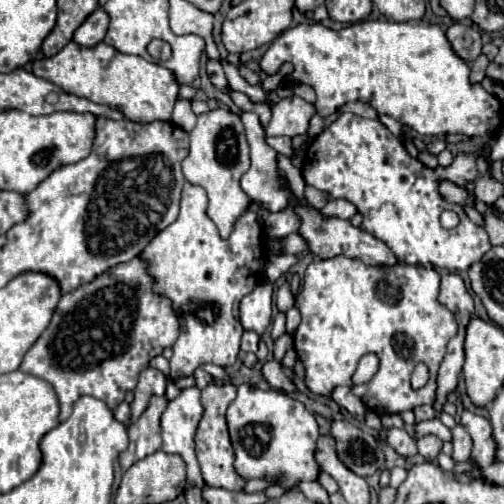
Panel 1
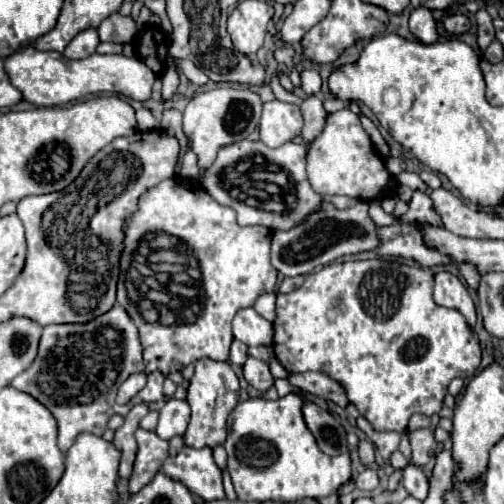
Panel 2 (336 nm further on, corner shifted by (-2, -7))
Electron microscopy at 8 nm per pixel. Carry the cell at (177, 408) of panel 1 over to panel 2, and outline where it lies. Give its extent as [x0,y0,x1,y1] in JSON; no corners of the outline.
[156,399,190,439]

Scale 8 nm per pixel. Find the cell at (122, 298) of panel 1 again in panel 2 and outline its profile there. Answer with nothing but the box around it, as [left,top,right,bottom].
[12,303,164,453]

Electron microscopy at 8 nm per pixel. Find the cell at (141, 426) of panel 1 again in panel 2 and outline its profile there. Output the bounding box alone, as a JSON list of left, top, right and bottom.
[130,429,168,493]

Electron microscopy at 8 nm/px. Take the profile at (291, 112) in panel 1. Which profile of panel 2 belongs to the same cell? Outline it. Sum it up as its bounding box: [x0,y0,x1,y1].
[260,101,302,147]

